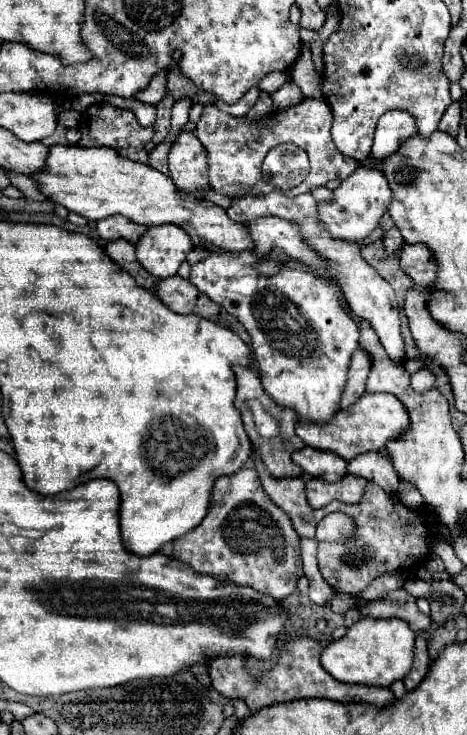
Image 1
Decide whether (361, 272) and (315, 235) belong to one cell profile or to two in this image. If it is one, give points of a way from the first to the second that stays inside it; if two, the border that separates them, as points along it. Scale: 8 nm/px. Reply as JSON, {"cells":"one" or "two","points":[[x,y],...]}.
{"cells":"one","points":[[357,260],[323,243]]}

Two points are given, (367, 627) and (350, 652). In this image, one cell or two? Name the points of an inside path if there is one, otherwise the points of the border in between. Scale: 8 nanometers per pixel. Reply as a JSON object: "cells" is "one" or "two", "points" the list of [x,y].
{"cells":"one","points":[[361,641]]}

